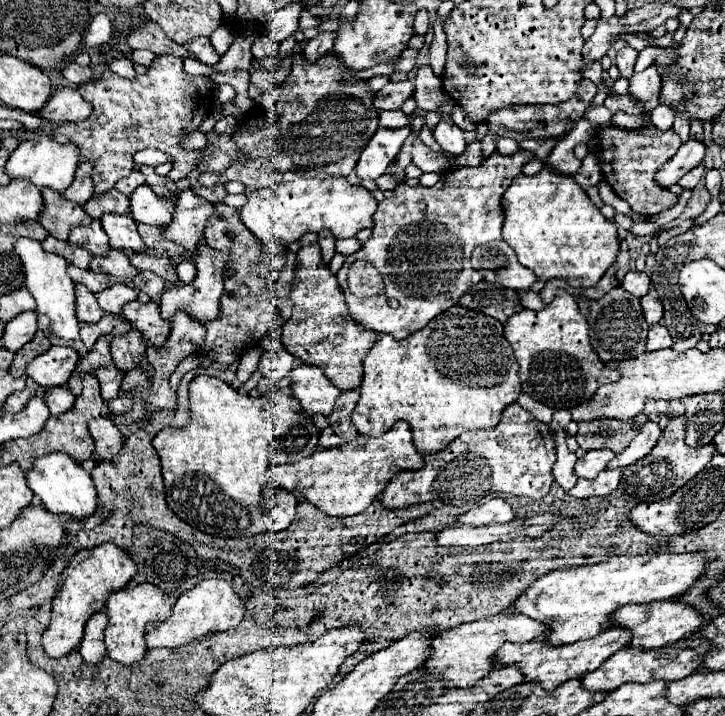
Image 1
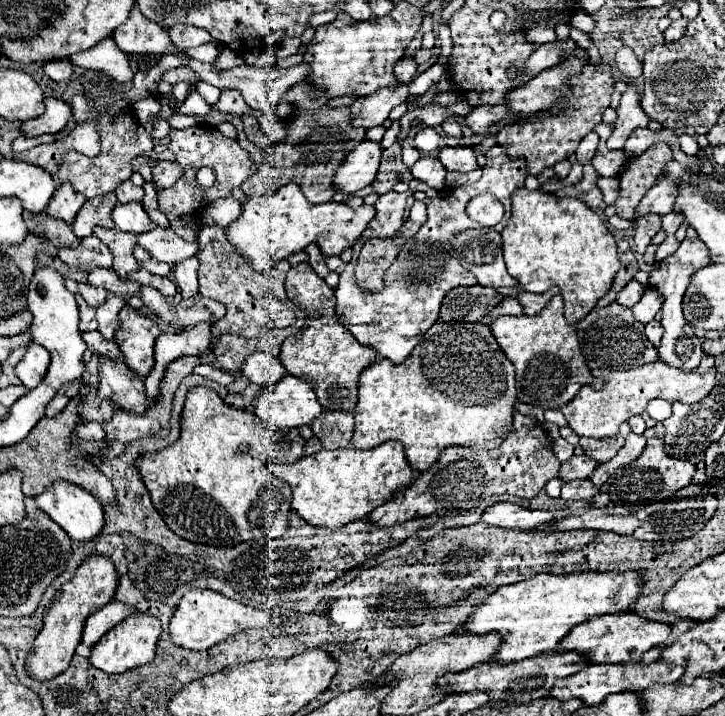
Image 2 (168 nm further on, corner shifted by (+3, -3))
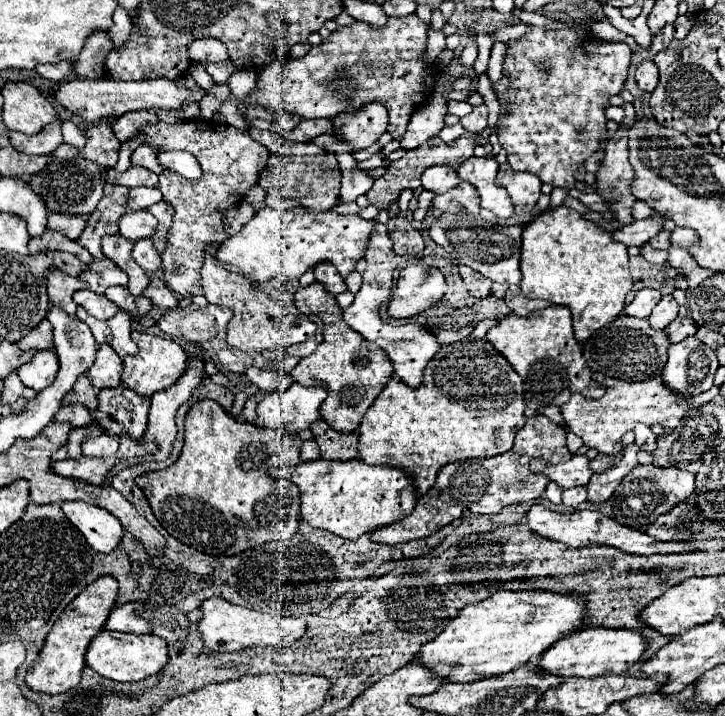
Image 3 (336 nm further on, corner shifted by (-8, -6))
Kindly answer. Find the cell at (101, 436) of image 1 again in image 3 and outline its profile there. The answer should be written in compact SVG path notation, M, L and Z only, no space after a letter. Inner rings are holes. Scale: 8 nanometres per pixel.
M103 434L99 438L87 438L83 442L83 456L109 458L109 456L113 456L117 452L117 448L119 448L119 440Z

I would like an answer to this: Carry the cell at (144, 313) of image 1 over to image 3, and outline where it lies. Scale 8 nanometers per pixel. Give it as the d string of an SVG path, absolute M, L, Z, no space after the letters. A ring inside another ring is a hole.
M133 332L133 338L139 352L135 356L123 358L121 384L129 390L135 390L139 396L151 396L153 392L173 386L187 368L187 352L183 350L183 346L171 338L161 338L151 332Z

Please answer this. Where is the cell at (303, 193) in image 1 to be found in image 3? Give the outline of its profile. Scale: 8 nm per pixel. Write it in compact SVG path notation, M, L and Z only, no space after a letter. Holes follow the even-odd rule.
M261 208L241 228L239 234L229 236L217 250L217 260L235 274L243 274L253 282L267 282L277 276L299 278L309 268L331 262L345 278L355 270L355 264L363 258L375 220L363 220L359 214L341 216L337 212L309 212L303 208L291 208L279 212L275 208Z

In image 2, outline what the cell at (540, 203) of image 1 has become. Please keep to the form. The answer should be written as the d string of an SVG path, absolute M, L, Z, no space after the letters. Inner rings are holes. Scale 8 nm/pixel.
M522 187L512 193L512 217L502 231L502 245L508 273L514 279L518 279L518 283L526 291L544 293L552 285L558 285L562 289L564 315L570 325L588 315L588 311L596 305L596 301L610 289L612 279L620 269L616 239L612 237L600 215L578 199L560 199L554 193L546 193L542 189L530 191Z

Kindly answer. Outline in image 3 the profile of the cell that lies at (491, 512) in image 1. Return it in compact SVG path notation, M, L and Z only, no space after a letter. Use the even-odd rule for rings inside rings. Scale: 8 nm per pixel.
M541 504L531 506L531 510L527 512L527 524L531 526L533 532L563 542L567 546L573 548L583 548L583 546L613 546L619 548L625 554L637 554L637 556L653 556L653 554L681 554L687 550L697 550L693 544L689 542L661 542L651 538L649 534L641 532L641 530L633 530L627 526L621 526L619 522L615 522L613 518L603 516L601 512L591 512L591 510L583 510L583 512L573 512L573 514L559 514L559 512L551 512Z

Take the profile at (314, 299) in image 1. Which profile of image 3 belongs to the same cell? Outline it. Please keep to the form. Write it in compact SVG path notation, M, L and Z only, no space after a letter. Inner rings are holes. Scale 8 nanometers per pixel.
M313 282L305 288L299 288L295 292L293 304L299 314L315 314L323 320L323 342L311 356L299 360L291 372L291 378L301 386L325 386L327 398L319 410L321 418L339 432L355 432L367 408L393 378L393 364L383 350L341 322L341 308L335 302L335 296L331 296L321 284Z

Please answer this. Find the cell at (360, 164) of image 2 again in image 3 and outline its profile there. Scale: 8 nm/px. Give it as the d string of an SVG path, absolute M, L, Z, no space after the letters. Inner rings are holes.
M341 154L339 158L339 166L341 166L341 194L339 200L341 202L353 202L357 196L367 194L369 188L373 186L373 180L369 178L369 174L365 170L357 170L355 168L355 160L351 154Z

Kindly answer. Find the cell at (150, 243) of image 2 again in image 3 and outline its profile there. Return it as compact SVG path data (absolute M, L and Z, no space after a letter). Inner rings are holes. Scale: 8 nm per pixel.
M149 238L137 240L133 244L133 260L145 270L145 272L157 272L161 268L161 254L153 248L153 242Z

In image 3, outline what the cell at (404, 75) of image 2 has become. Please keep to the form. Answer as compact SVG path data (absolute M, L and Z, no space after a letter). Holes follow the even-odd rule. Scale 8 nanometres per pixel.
M429 26L429 40L427 40L427 58L429 62L435 62L435 58L445 50L445 34L443 30L433 30Z

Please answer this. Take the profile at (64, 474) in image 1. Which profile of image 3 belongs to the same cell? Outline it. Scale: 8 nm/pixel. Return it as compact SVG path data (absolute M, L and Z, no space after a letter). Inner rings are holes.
M63 502L63 512L69 522L85 536L97 552L111 552L123 538L123 526L107 510L87 502Z

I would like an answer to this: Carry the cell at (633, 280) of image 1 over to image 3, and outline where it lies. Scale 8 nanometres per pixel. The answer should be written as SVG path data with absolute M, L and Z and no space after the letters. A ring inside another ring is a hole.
M643 288L637 292L635 300L625 306L625 314L627 316L633 316L633 318L649 318L653 306L661 300L661 292L659 290L653 290L653 288Z

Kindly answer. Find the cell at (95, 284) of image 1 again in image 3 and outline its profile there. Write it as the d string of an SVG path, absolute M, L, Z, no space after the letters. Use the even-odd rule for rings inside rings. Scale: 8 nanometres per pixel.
M91 290L75 292L73 300L79 306L83 306L93 318L99 318L99 320L109 320L119 312L119 308L107 296L99 296L99 294L91 292Z

